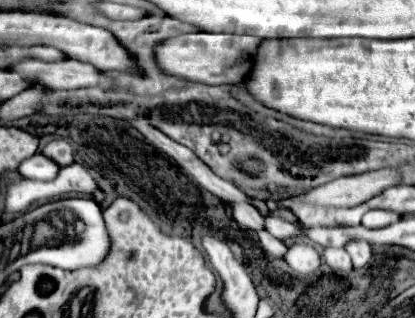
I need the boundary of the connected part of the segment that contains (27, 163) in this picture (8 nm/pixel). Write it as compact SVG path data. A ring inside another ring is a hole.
M34 154L34 158L26 158L16 168L16 172L28 180L50 180L58 174L58 170L60 166L42 154Z

